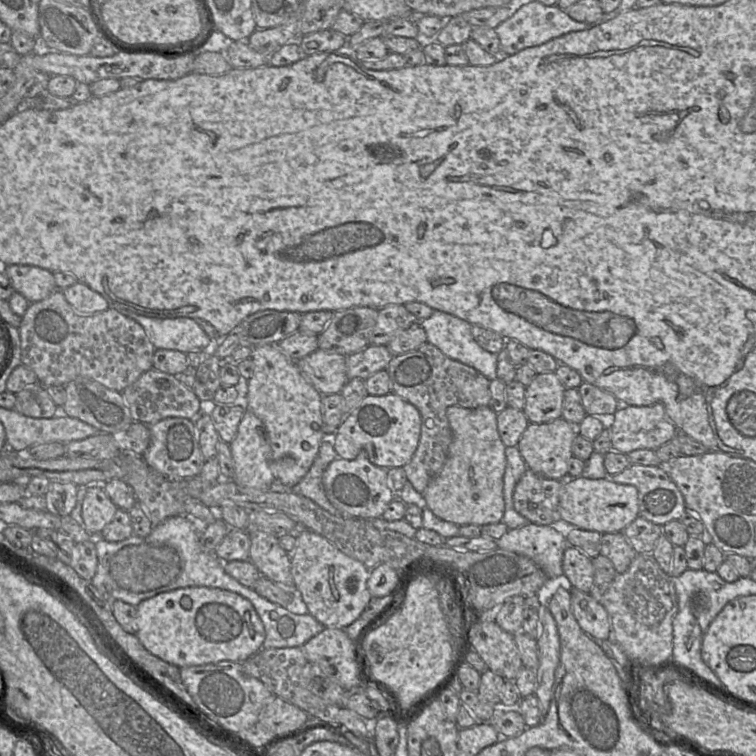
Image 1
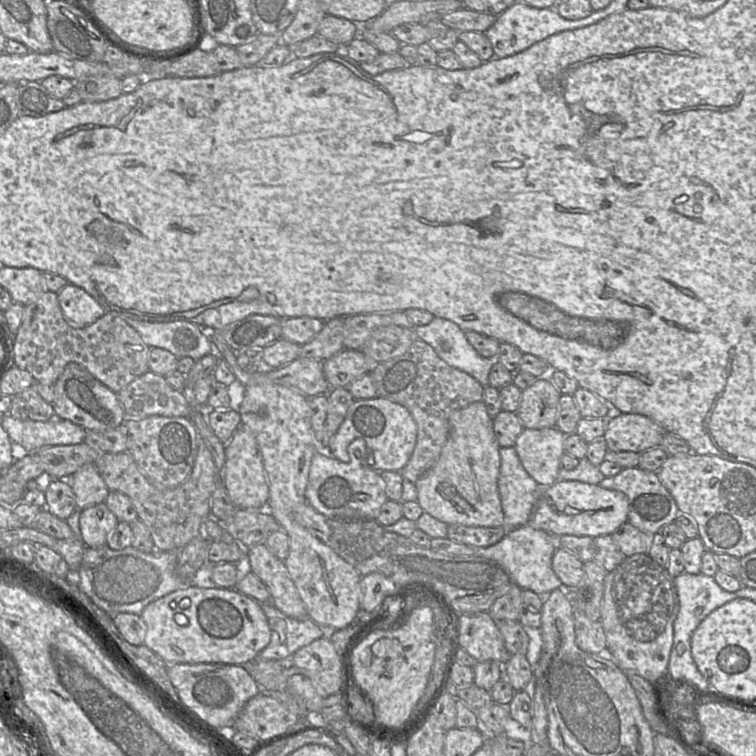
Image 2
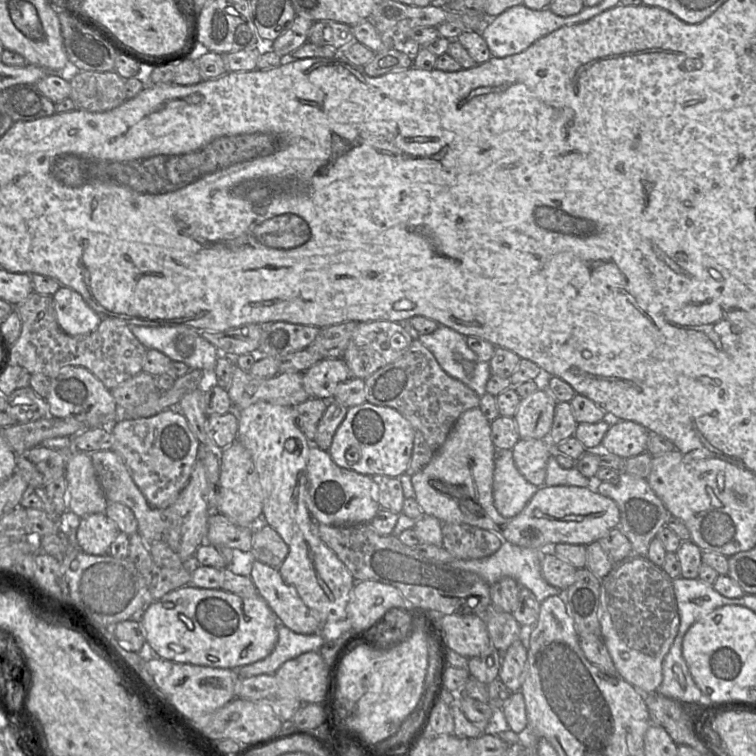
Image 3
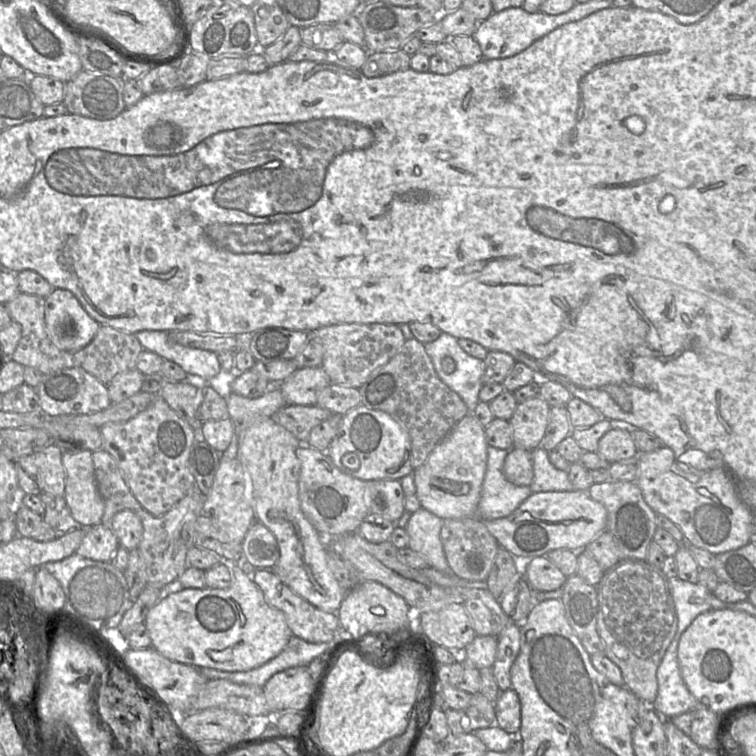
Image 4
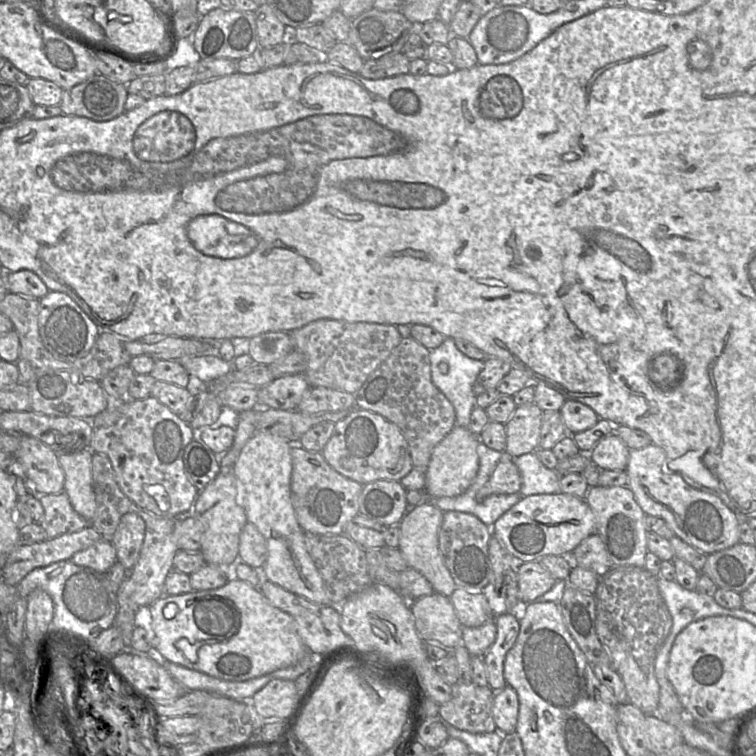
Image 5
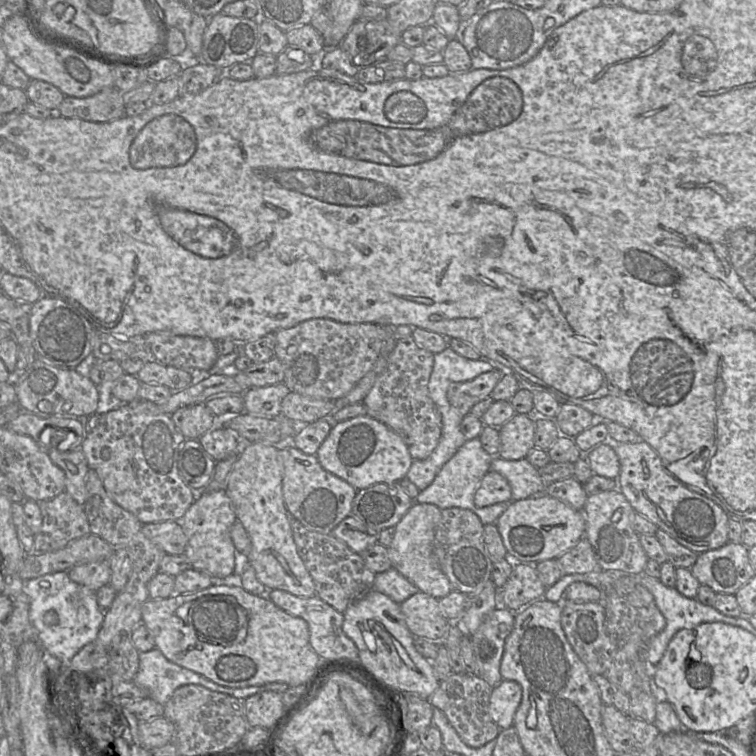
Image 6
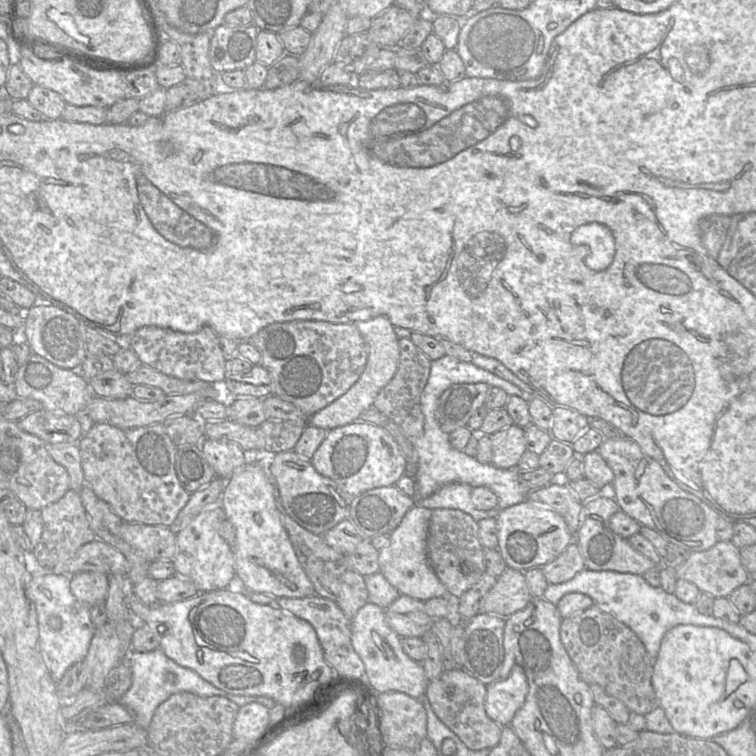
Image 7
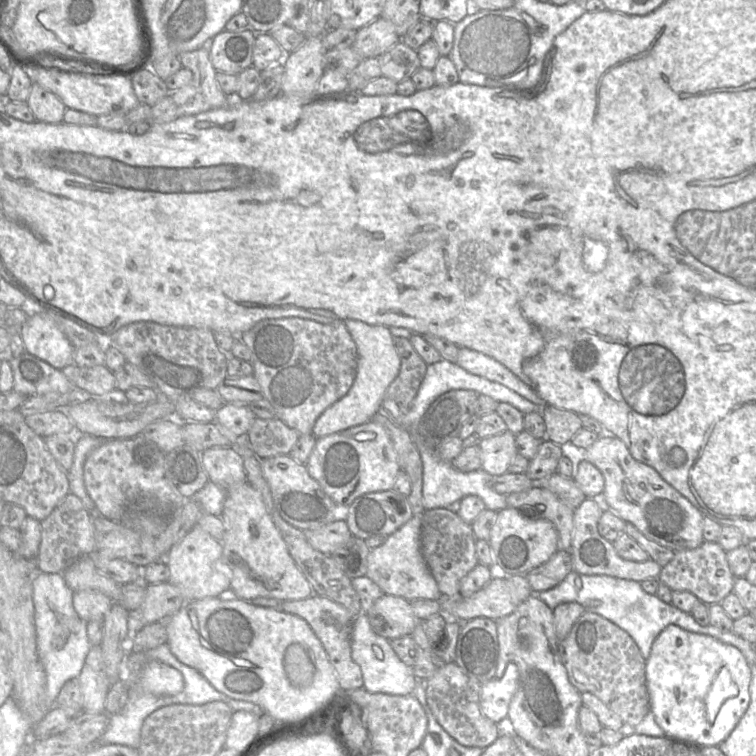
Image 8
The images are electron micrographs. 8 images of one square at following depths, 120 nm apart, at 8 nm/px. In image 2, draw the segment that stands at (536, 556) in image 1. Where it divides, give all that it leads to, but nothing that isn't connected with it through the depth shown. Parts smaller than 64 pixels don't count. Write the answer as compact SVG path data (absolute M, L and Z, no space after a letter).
M529 524L508 529L505 536L496 544L478 547L473 555L496 561L507 573L512 584L522 590L531 590L541 597L549 596L562 582L552 569L552 557L558 548L556 537L544 530L535 529Z

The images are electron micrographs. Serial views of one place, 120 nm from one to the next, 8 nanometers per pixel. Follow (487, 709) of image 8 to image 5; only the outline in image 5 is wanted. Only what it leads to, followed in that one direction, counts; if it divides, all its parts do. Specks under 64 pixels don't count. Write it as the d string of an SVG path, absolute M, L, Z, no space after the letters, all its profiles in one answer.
M509 685L494 693L492 714L497 730L502 734L515 732L519 713L517 692Z

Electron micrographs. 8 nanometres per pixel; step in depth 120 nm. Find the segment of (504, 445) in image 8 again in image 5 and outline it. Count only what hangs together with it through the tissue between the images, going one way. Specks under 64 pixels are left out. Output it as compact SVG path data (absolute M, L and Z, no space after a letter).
M535 404L517 406L507 421L505 454L516 458L537 451L540 444L543 411Z

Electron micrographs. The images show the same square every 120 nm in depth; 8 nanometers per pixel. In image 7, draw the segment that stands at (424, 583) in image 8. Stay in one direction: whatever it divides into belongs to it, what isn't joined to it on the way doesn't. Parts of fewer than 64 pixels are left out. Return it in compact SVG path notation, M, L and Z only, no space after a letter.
M414 505L404 515L400 524L390 533L390 542L379 550L380 572L401 595L425 602L448 596L447 588L436 575L428 557L427 536L431 509Z

